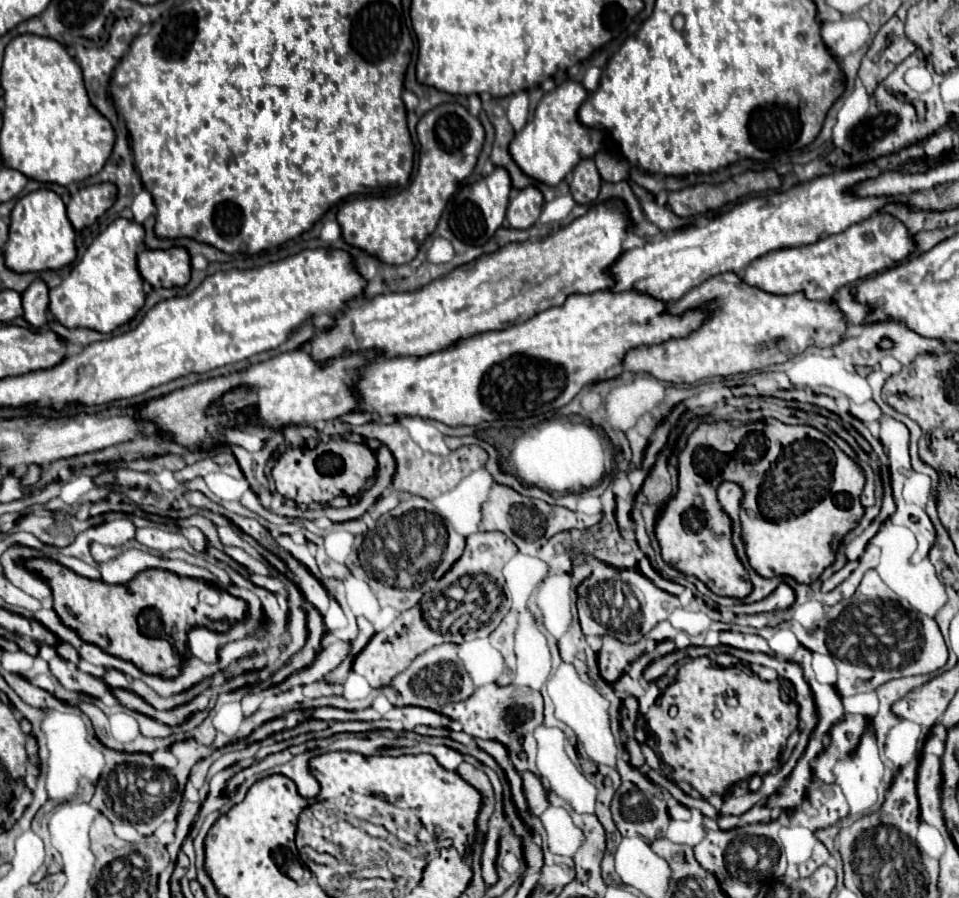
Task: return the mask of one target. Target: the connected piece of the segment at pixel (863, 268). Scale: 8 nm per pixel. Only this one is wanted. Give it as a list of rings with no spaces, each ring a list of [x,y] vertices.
[[[876,213],[838,235],[828,235],[802,247],[778,249],[754,259],[754,263],[746,267],[744,281],[776,295],[804,291],[808,299],[830,301],[840,287],[886,271],[914,251],[916,239],[908,227],[890,213]]]

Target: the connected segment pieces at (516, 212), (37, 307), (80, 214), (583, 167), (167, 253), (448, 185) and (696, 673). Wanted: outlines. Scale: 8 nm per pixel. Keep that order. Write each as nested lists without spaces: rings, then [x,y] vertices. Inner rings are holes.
[[[526,187],[518,191],[508,205],[508,221],[514,229],[528,229],[538,221],[538,215],[544,207],[544,197],[540,189]]]
[[[36,279],[24,293],[22,293],[22,305],[24,305],[24,319],[40,329],[48,321],[48,285],[42,279]]]
[[[96,183],[82,187],[76,195],[72,195],[68,203],[68,219],[74,229],[84,229],[96,223],[96,219],[112,207],[116,193],[118,189],[114,183]]]
[[[582,159],[582,163],[578,163],[578,167],[574,167],[574,171],[570,173],[568,183],[576,203],[584,203],[584,205],[594,203],[602,185],[602,177],[596,169],[594,159]]]
[[[184,247],[144,249],[138,253],[138,269],[152,287],[184,287],[190,281],[190,255]]]
[[[442,103],[428,111],[420,121],[418,121],[418,139],[420,139],[420,165],[418,165],[418,175],[414,181],[408,185],[408,189],[400,191],[394,197],[360,197],[360,199],[350,199],[346,201],[340,211],[338,211],[338,223],[342,227],[342,237],[348,245],[360,247],[372,255],[376,255],[380,261],[386,261],[390,265],[400,265],[400,263],[410,263],[422,241],[436,229],[442,211],[448,203],[448,199],[454,195],[458,189],[460,181],[472,173],[476,167],[476,159],[482,151],[484,145],[484,127],[478,117],[470,115],[470,111],[460,105],[460,103]]]
[[[698,657],[679,666],[678,677],[674,679],[674,683],[666,687],[666,691],[660,695],[660,699],[646,715],[646,725],[648,725],[646,743],[656,751],[660,761],[670,767],[670,777],[674,783],[688,781],[702,797],[710,797],[714,793],[724,797],[732,793],[734,785],[746,789],[750,777],[754,775],[762,777],[780,765],[782,747],[786,745],[790,733],[798,727],[796,715],[798,715],[798,705],[788,697],[780,681],[774,683],[760,681],[756,674],[740,666],[710,665],[708,659]],[[729,697],[736,697],[738,705],[726,707],[720,717],[714,717],[718,703],[726,703],[726,698]],[[670,705],[678,707],[676,717],[668,717]]]

